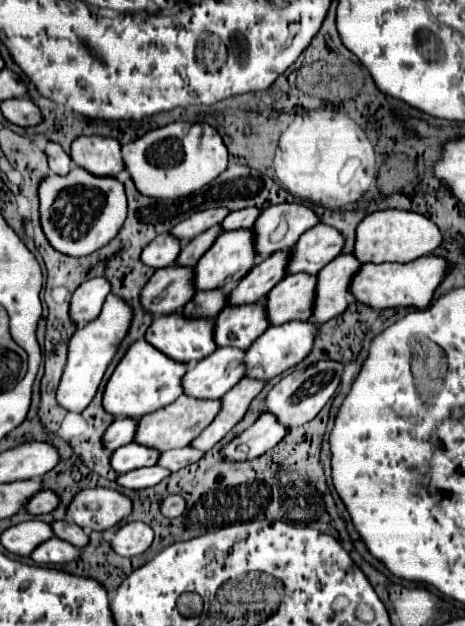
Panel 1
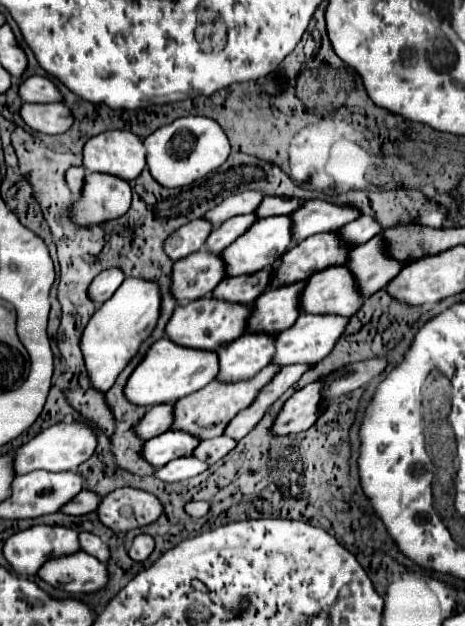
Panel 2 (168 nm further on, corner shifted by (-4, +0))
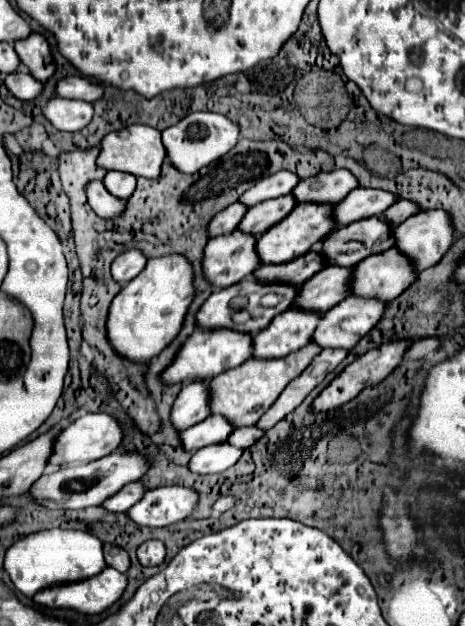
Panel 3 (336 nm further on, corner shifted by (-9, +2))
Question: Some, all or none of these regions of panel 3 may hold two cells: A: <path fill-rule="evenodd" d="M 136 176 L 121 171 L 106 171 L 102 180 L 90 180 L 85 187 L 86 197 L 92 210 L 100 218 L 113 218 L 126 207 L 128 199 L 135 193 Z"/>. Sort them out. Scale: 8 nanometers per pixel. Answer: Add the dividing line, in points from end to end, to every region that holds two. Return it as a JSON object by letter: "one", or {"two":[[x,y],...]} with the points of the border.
{"A":{"two":[[102,180],[104,187],[109,192],[126,202]]}}

